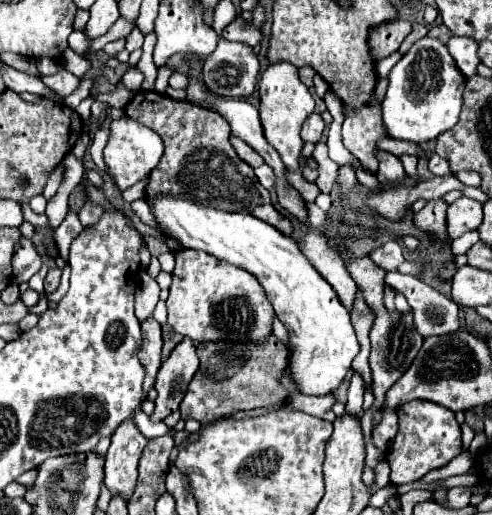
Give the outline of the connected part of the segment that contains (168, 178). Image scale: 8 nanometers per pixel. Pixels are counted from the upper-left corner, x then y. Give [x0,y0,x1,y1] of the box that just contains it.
[124,90,292,234]

